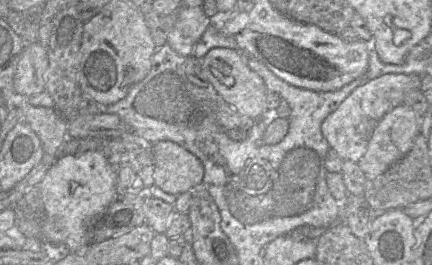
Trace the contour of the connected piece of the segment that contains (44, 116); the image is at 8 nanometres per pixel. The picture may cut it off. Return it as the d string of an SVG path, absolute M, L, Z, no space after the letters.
M27 104L22 119L38 136L42 149L41 162L52 166L63 155L63 144L68 139L68 121L56 109Z

